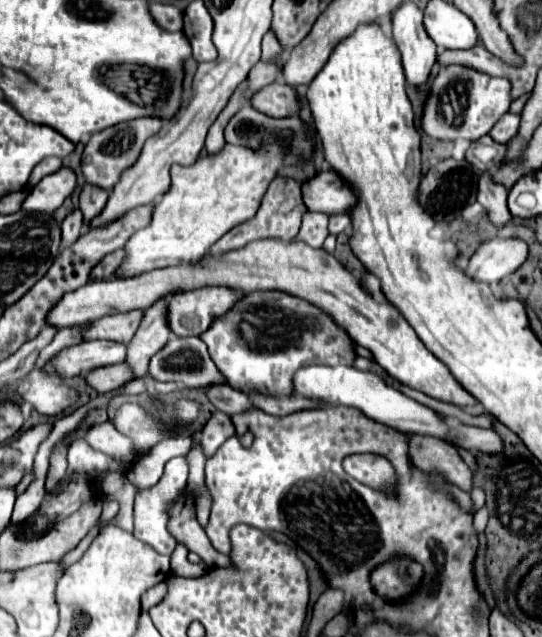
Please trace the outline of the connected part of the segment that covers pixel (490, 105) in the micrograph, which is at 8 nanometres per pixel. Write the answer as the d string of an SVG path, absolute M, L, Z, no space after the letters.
M448 67L438 73L430 87L422 127L434 139L476 141L478 137L486 135L504 113L508 113L510 103L510 83L506 79L490 77L472 69L466 71L460 67Z

